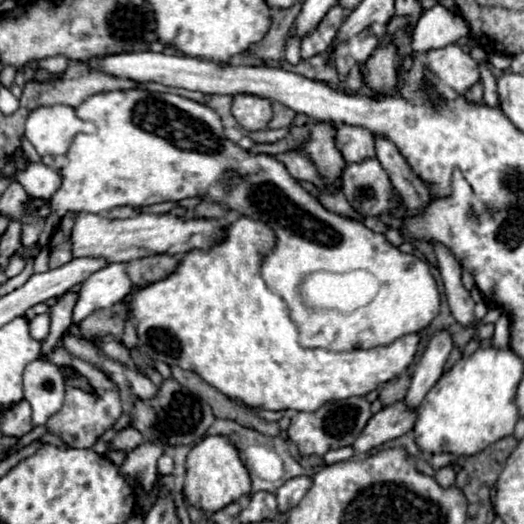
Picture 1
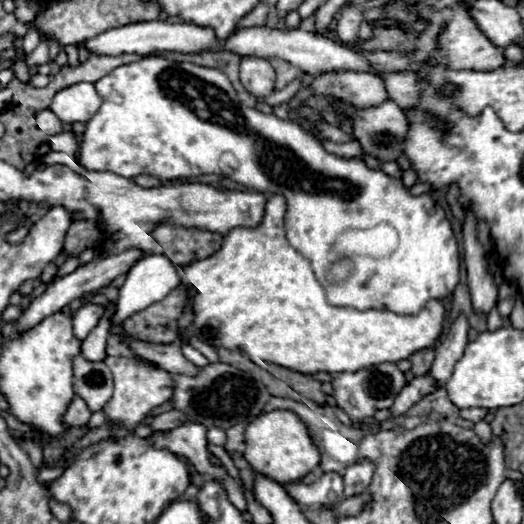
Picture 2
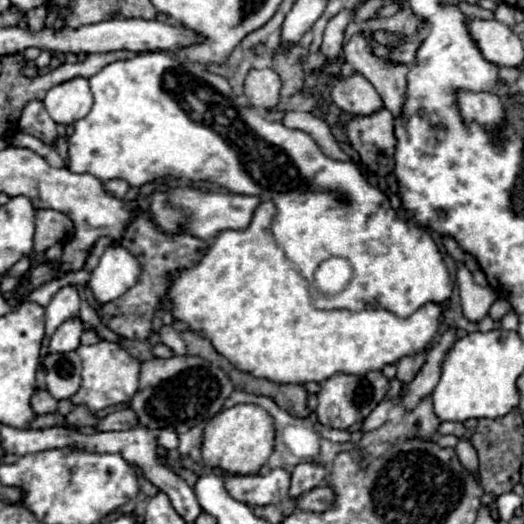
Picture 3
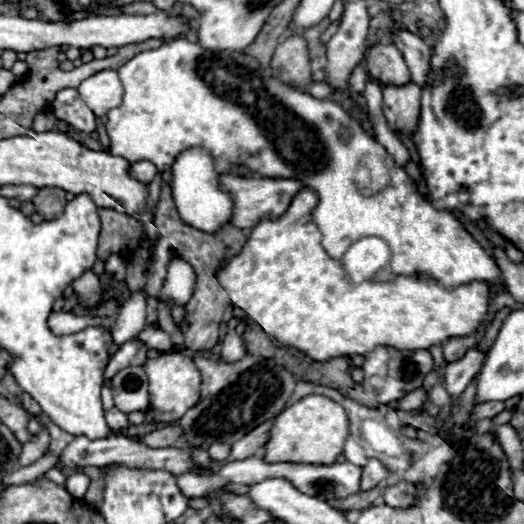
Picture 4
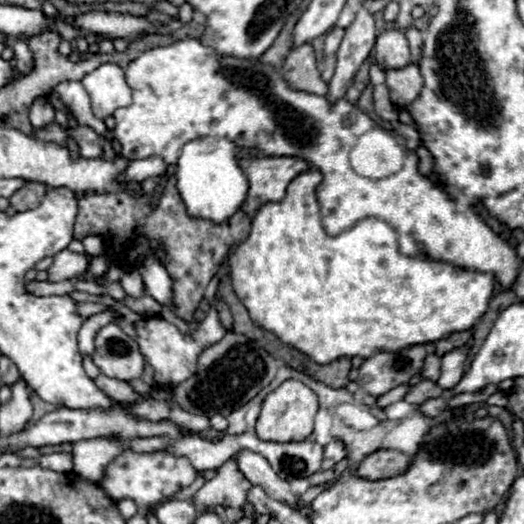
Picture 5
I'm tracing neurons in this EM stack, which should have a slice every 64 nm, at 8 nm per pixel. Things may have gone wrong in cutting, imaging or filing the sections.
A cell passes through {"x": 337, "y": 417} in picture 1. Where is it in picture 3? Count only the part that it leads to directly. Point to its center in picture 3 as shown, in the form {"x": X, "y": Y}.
{"x": 344, "y": 400}

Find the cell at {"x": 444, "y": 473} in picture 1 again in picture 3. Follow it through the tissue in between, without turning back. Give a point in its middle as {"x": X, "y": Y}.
{"x": 467, "y": 455}

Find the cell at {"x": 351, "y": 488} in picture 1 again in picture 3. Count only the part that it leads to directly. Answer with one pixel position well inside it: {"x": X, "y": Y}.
{"x": 392, "y": 523}

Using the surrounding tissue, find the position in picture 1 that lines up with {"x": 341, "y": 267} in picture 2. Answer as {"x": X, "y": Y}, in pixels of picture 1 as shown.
{"x": 315, "y": 311}

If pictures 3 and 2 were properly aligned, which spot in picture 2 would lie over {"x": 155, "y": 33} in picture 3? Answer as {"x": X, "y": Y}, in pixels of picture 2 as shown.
{"x": 152, "y": 35}

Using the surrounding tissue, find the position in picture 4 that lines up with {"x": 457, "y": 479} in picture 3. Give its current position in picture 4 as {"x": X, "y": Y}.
{"x": 498, "y": 457}

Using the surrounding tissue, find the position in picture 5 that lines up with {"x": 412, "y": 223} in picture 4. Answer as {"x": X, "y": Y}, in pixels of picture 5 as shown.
{"x": 427, "y": 205}

